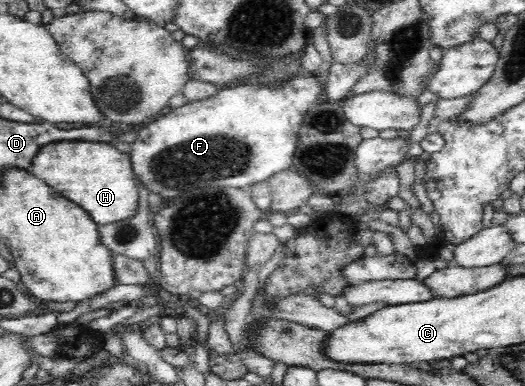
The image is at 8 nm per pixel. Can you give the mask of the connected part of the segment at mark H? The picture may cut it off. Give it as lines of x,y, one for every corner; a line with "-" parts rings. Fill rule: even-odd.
68,141
60,145
48,145
48,149
44,149
44,153
40,151
40,157
36,157
30,173
85,209
99,226
126,221
138,213
139,191
132,161
128,153
118,151
110,143

